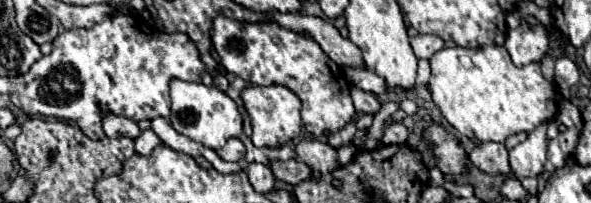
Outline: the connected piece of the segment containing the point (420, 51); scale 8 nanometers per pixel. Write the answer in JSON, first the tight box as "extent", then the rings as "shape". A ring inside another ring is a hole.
{"extent":[411,35,445,59],"shape":[[[417,35],[417,37],[411,37],[411,45],[417,59],[431,59],[433,53],[443,49],[445,43],[437,35]]]}

